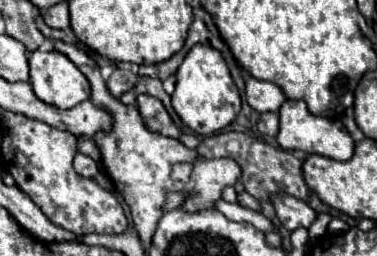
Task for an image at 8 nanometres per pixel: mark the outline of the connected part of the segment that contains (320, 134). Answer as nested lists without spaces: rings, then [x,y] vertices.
[[[286,101],[280,107],[280,131],[276,135],[280,147],[284,149],[300,149],[306,153],[324,155],[336,161],[348,161],[354,155],[354,139],[338,119],[312,115],[304,101]]]

